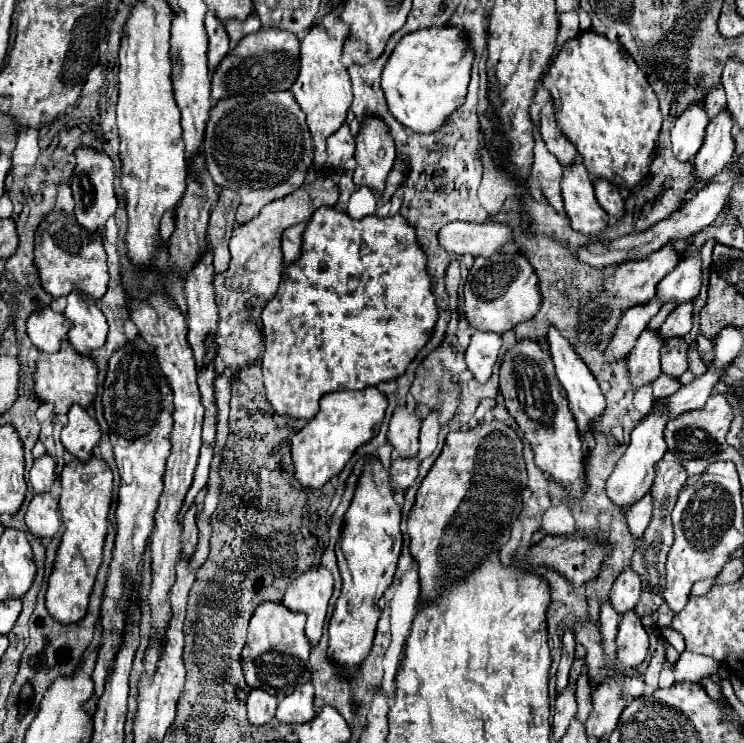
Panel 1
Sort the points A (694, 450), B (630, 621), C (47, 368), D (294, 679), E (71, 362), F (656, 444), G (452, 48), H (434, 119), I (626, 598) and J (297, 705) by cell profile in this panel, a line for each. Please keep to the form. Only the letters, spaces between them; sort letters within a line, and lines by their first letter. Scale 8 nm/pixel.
A
B
C E
D
F
G H
I
J

